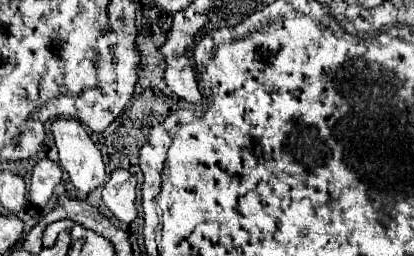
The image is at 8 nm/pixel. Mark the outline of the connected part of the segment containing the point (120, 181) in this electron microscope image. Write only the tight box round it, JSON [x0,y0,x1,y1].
[102,168,136,224]

